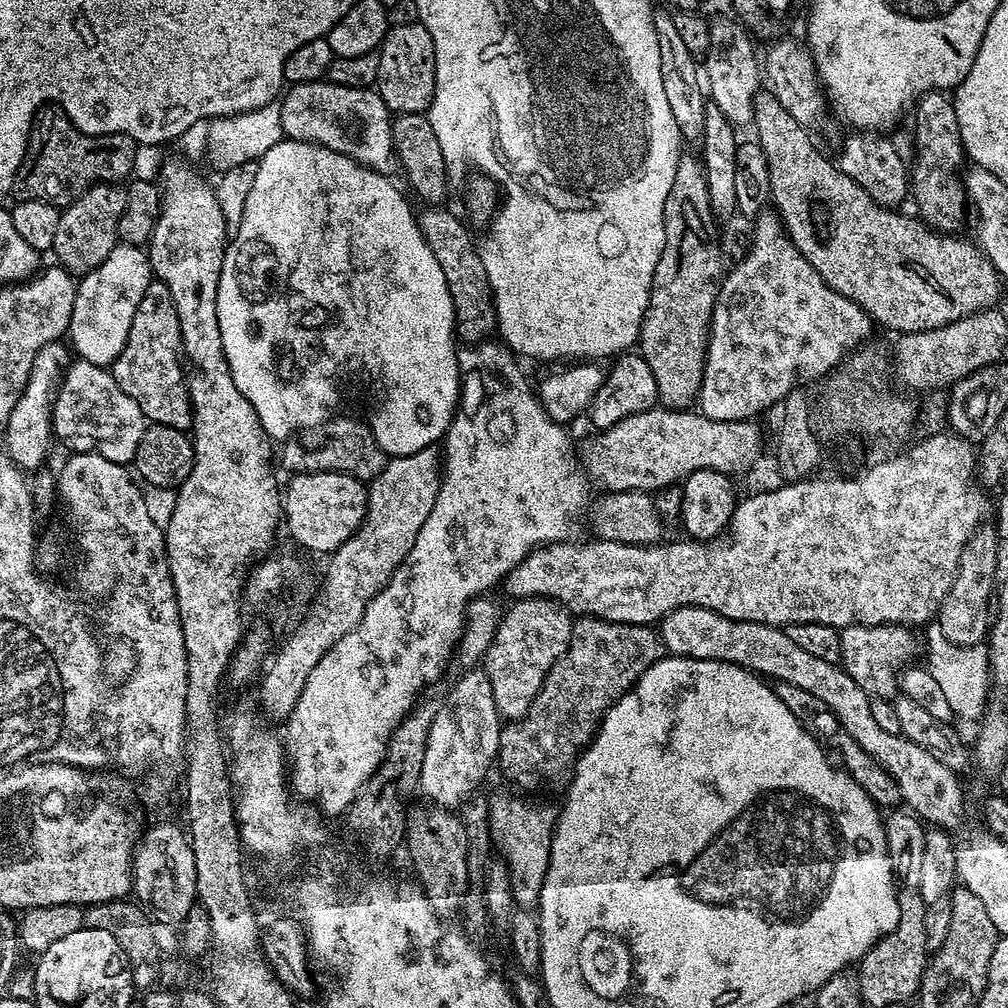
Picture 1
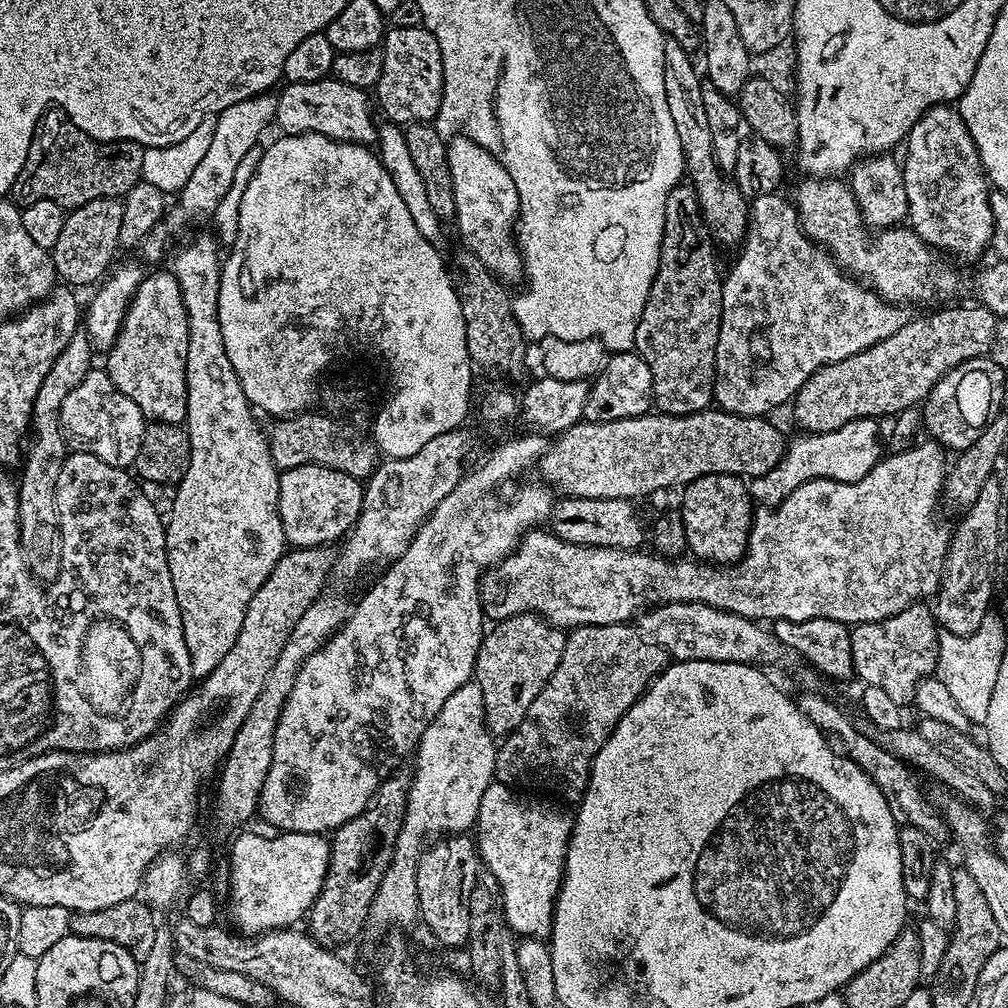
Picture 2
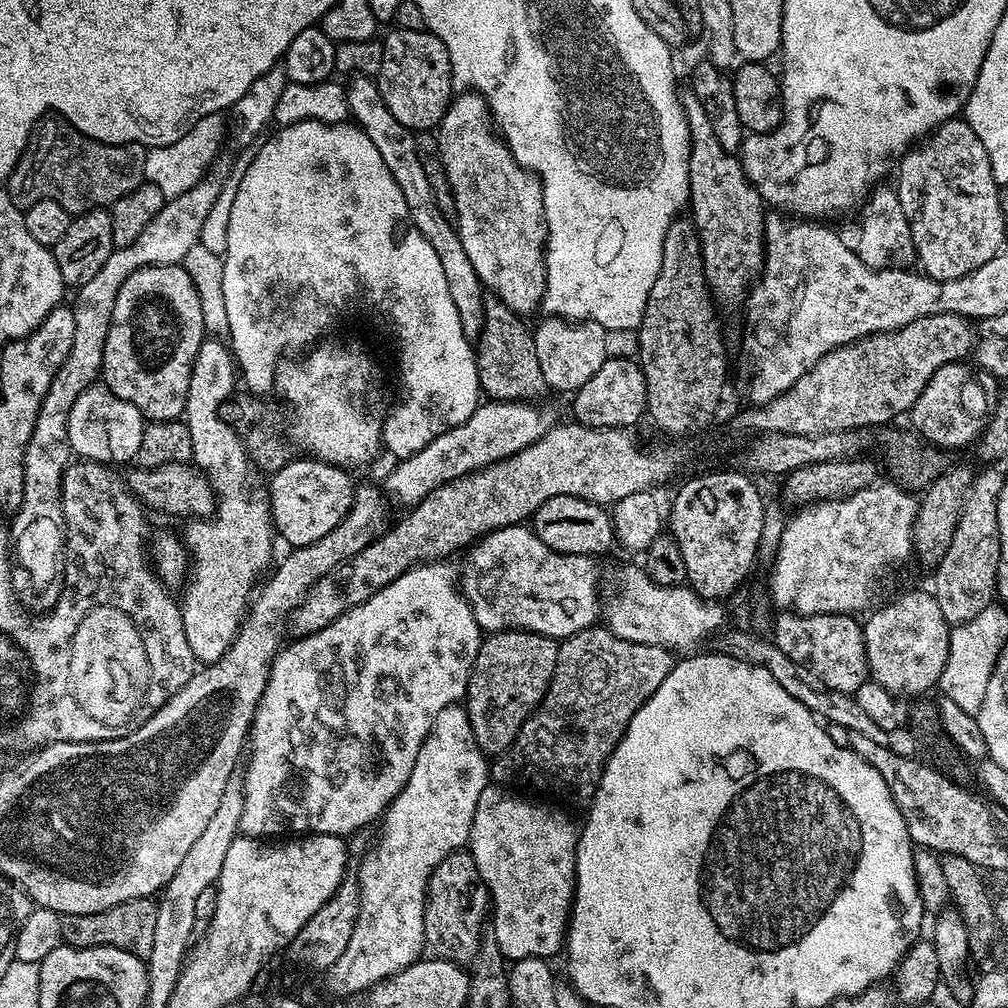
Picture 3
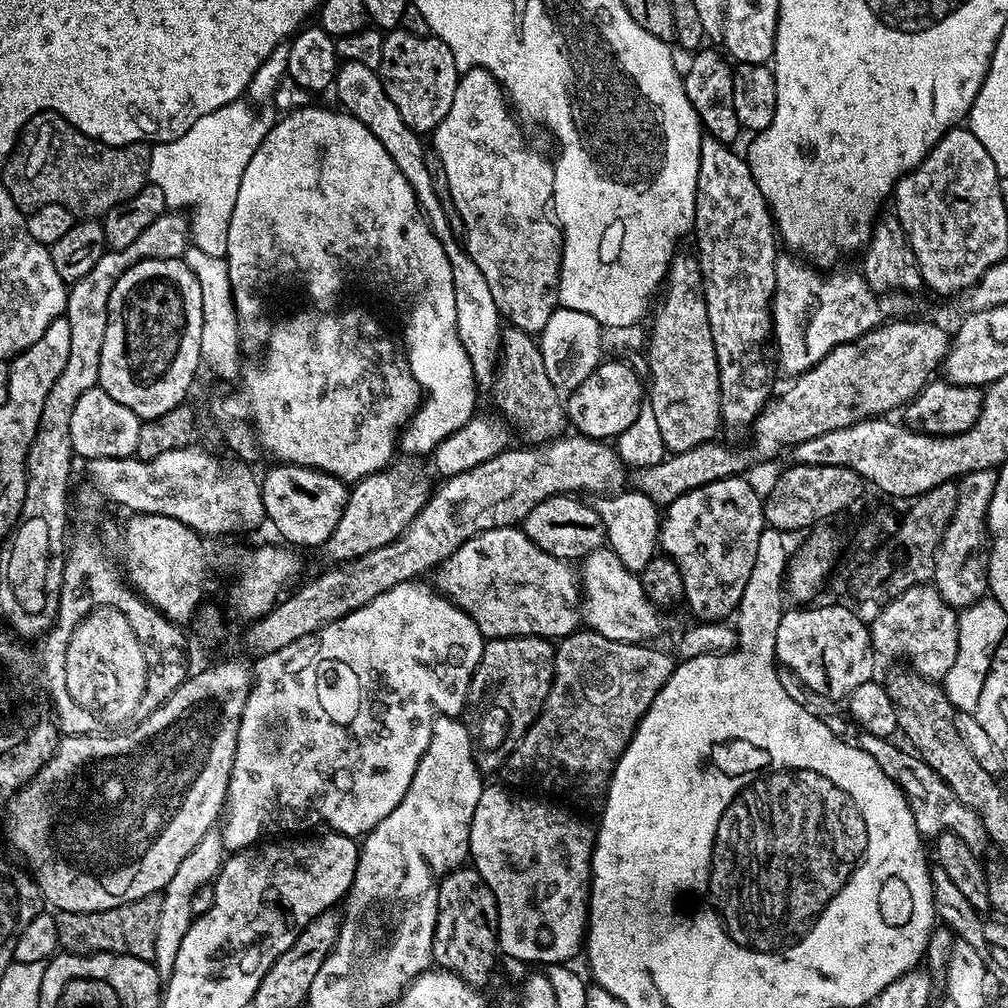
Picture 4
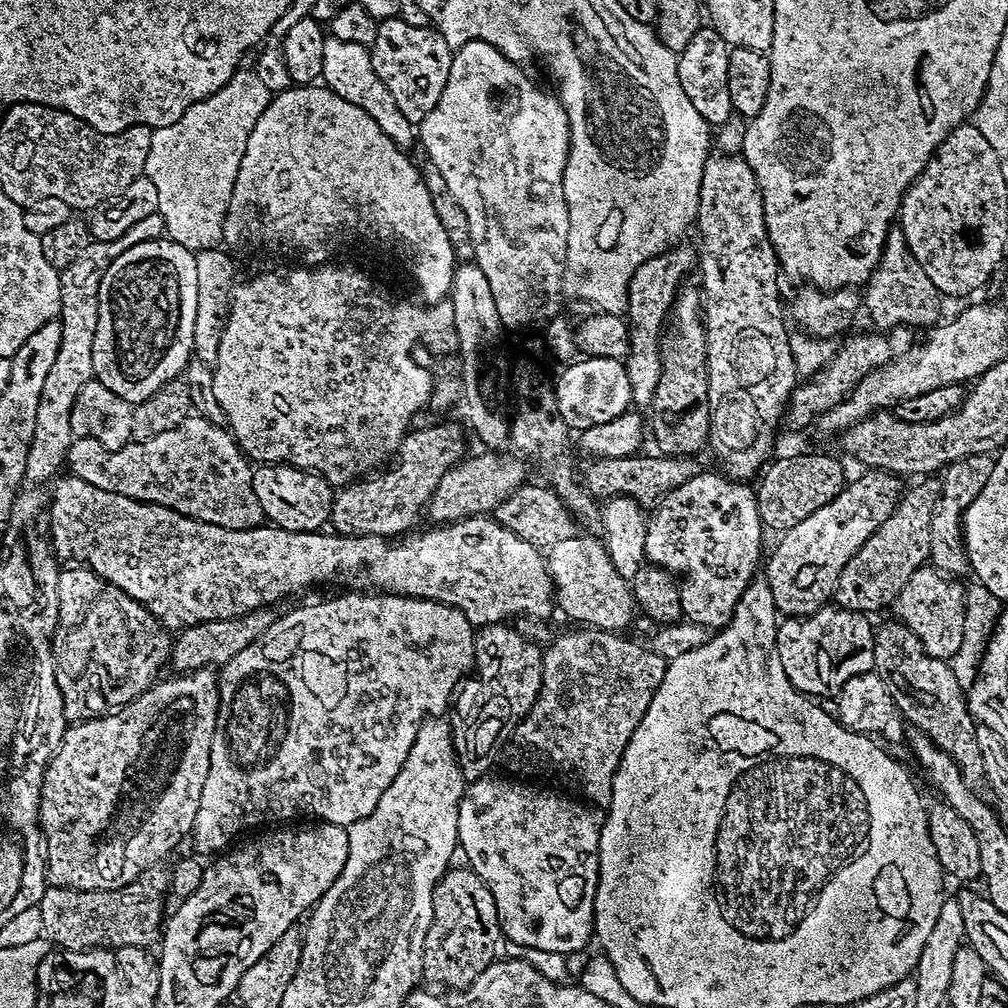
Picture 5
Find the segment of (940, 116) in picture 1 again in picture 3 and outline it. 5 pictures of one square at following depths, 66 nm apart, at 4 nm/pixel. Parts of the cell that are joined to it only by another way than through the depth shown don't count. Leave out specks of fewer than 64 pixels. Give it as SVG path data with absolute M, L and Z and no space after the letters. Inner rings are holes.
M953 118L947 120L945 124L939 124L927 139L905 152L899 164L898 191L902 198L902 210L906 210L906 218L912 224L916 260L921 264L919 267L923 275L932 280L962 278L978 270L978 266L986 266L990 258L994 258L1002 251L1005 247L1006 217L1001 204L1001 189L990 170L986 146L978 142L978 134L974 134L967 120Z

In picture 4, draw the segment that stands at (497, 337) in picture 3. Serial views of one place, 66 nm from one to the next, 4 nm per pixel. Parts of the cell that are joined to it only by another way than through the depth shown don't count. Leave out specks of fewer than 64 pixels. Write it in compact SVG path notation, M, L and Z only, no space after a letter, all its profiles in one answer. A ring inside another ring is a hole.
M511 326L501 331L500 359L490 390L493 390L492 396L500 407L499 415L508 421L515 431L517 428L528 439L525 441L529 445L546 444L557 436L565 435L569 427L566 404L562 399L562 392L550 382L550 377L546 374L542 350L533 333Z

